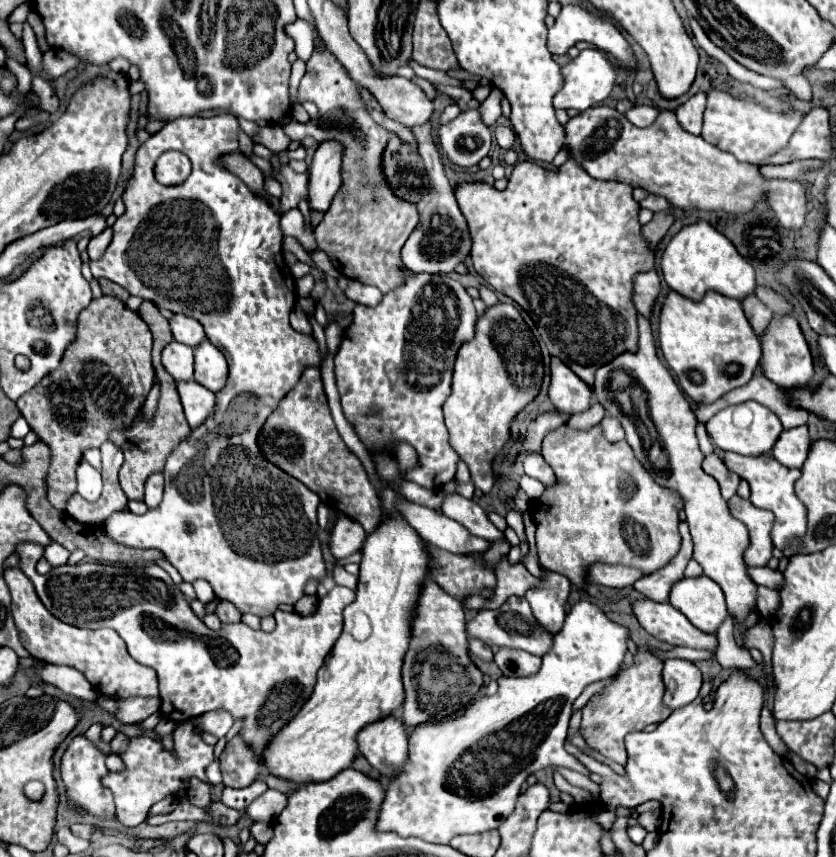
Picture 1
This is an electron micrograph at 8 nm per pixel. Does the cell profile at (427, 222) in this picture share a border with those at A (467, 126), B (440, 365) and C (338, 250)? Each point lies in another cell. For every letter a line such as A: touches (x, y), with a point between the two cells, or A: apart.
A: touches (440, 149)
B: touches (421, 271)
C: touches (409, 235)

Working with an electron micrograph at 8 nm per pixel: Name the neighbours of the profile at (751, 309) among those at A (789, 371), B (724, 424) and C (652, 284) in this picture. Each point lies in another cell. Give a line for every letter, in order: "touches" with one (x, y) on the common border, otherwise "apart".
A: touches (766, 327)
B: apart
C: apart

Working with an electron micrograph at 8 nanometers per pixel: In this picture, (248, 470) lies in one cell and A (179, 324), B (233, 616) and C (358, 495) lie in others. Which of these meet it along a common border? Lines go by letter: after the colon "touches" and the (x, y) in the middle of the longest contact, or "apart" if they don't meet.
A: touches (196, 320)
B: touches (231, 603)
C: touches (262, 448)

